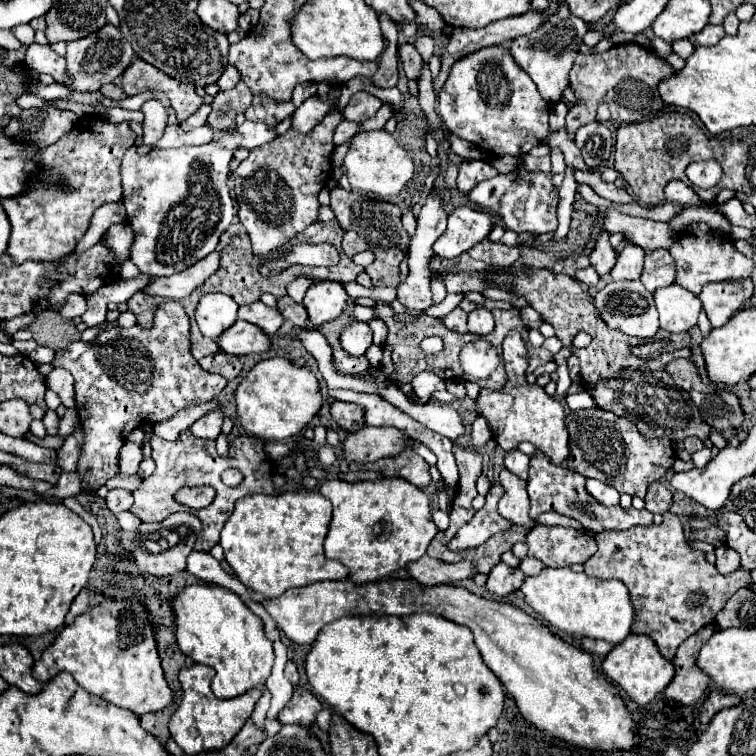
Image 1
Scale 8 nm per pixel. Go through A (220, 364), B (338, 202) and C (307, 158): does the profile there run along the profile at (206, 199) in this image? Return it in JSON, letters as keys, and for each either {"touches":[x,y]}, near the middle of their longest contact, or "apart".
{"A":"apart","B":"apart","C":{"touches":[264,143]}}

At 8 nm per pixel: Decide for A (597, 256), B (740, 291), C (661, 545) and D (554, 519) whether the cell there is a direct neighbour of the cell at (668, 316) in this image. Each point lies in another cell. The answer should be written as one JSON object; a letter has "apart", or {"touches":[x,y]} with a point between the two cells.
{"A":"apart","B":{"touches":[701,302]},"C":"apart","D":"apart"}

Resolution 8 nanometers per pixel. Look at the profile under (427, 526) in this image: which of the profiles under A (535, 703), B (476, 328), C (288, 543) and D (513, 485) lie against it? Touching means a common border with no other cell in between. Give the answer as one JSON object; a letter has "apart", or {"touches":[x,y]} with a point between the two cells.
{"A":{"touches":[367,582]},"B":"apart","C":{"touches":[327,534]},"D":"apart"}

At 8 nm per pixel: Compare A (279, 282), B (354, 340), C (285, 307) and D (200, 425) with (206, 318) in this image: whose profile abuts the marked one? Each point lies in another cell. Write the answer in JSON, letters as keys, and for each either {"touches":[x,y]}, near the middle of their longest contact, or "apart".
{"A":{"touches":[226,294]},"B":"apart","C":"apart","D":"apart"}

